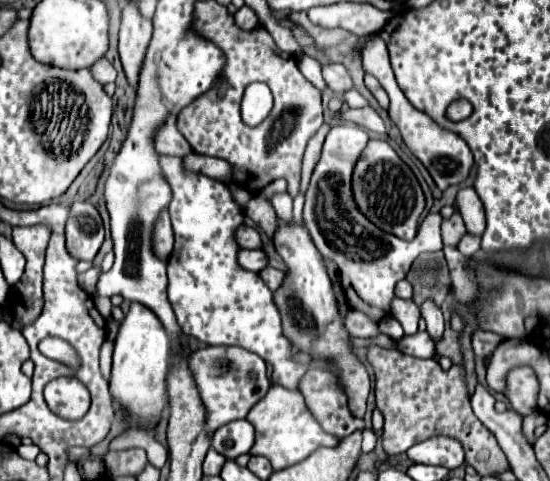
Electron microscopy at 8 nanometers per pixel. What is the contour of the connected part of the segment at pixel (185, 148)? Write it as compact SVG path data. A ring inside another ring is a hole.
M169 116L169 120L165 120L163 126L159 126L159 132L153 138L153 142L159 154L171 154L171 156L183 158L185 154L189 154L191 148L189 148L189 142L177 130L175 122L177 122L175 116Z

